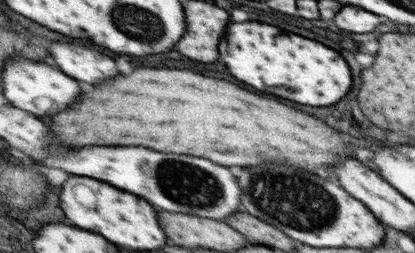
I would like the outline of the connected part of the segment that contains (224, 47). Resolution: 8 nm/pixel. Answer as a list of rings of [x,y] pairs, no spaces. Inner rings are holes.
[[[230,23],[226,39],[218,43],[218,55],[234,79],[262,93],[270,93],[302,105],[332,105],[350,89],[348,67],[336,51],[316,41],[292,33],[282,33],[280,29],[266,23]]]

